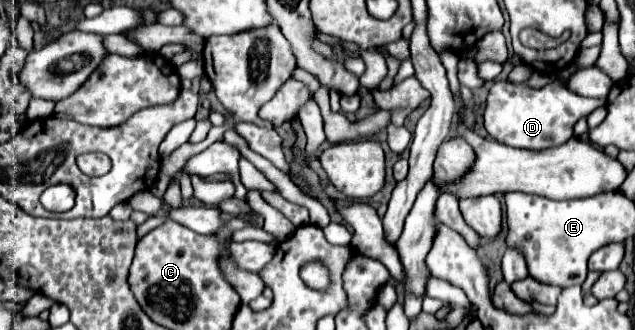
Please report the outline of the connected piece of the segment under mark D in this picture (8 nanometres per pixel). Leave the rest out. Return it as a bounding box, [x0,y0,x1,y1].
[484,62,606,150]

